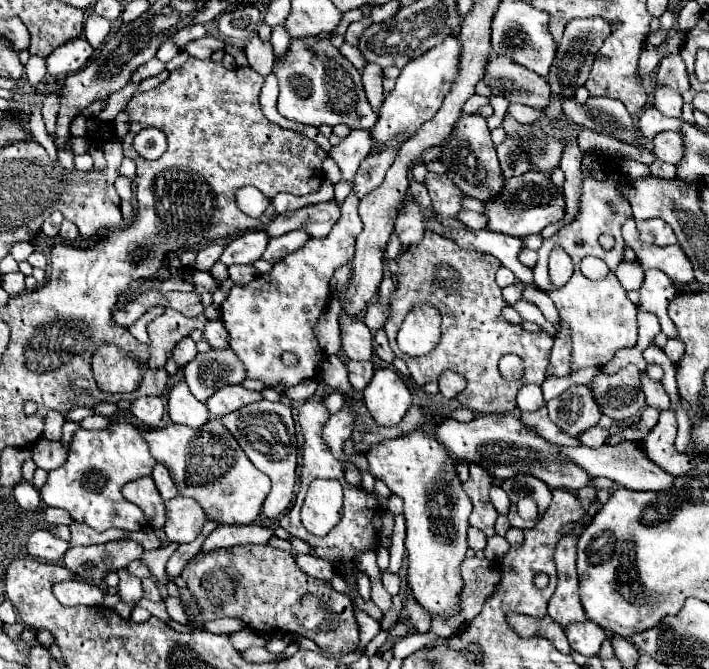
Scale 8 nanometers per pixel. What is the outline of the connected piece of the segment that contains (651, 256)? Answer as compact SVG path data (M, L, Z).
M629 218L623 224L623 238L627 246L631 246L637 254L637 262L643 268L659 268L663 270L673 282L685 286L693 280L691 262L685 258L679 244L673 246L653 246L639 240L639 232L635 228L635 220Z

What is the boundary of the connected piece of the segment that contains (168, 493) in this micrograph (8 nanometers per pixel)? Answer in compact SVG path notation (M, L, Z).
M157 464L157 466L153 468L153 474L151 474L151 476L153 476L155 486L157 486L157 490L159 490L159 494L161 494L163 500L169 500L169 498L175 498L175 496L177 496L175 484L173 484L173 480L171 480L171 476L169 476L169 470L167 470L165 466Z

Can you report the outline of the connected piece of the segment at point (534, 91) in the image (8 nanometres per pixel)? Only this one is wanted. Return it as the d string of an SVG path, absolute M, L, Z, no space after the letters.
M495 54L487 60L483 82L491 88L493 96L503 96L509 102L531 108L545 108L549 104L551 88L547 78L527 70L507 56Z

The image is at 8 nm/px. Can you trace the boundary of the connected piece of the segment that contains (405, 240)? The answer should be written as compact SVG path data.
M415 200L405 202L403 210L399 212L399 218L395 220L395 234L401 240L403 250L419 244L423 240L423 232L425 232L425 216L429 216L431 212L421 208L419 204L415 204Z

